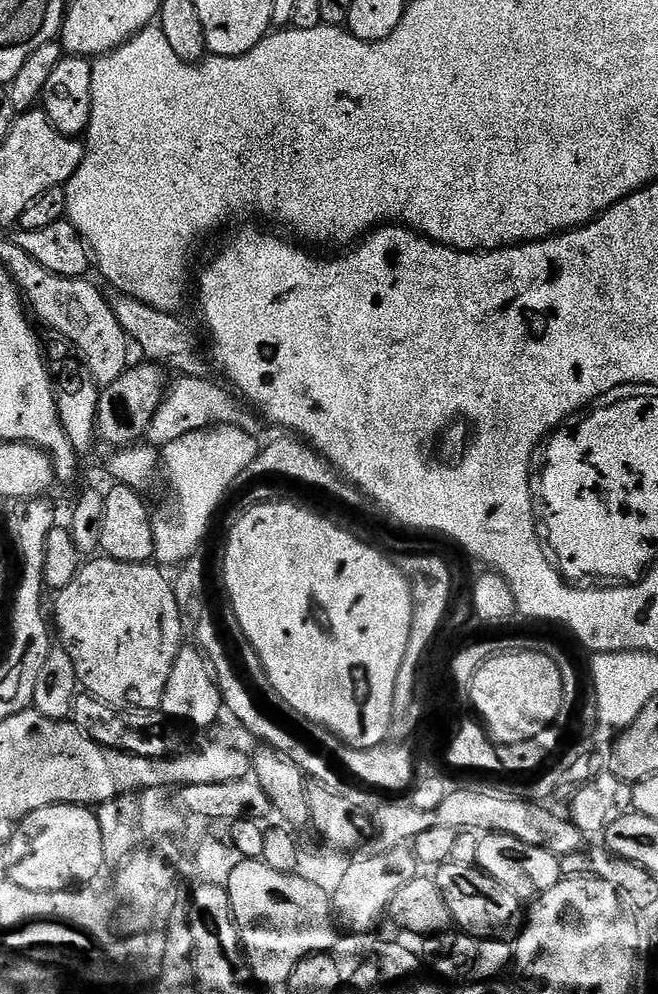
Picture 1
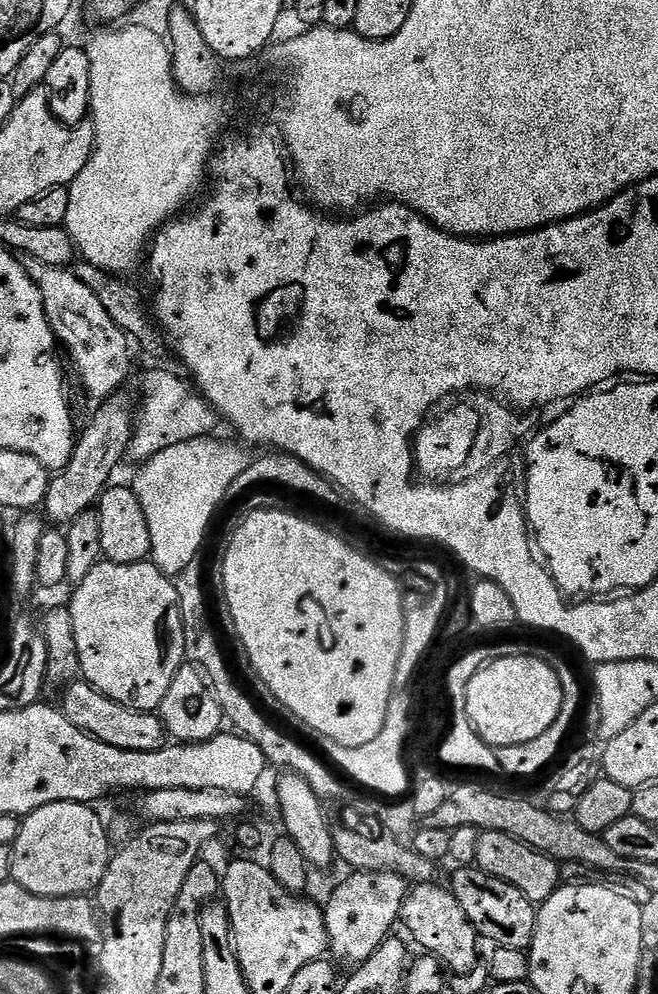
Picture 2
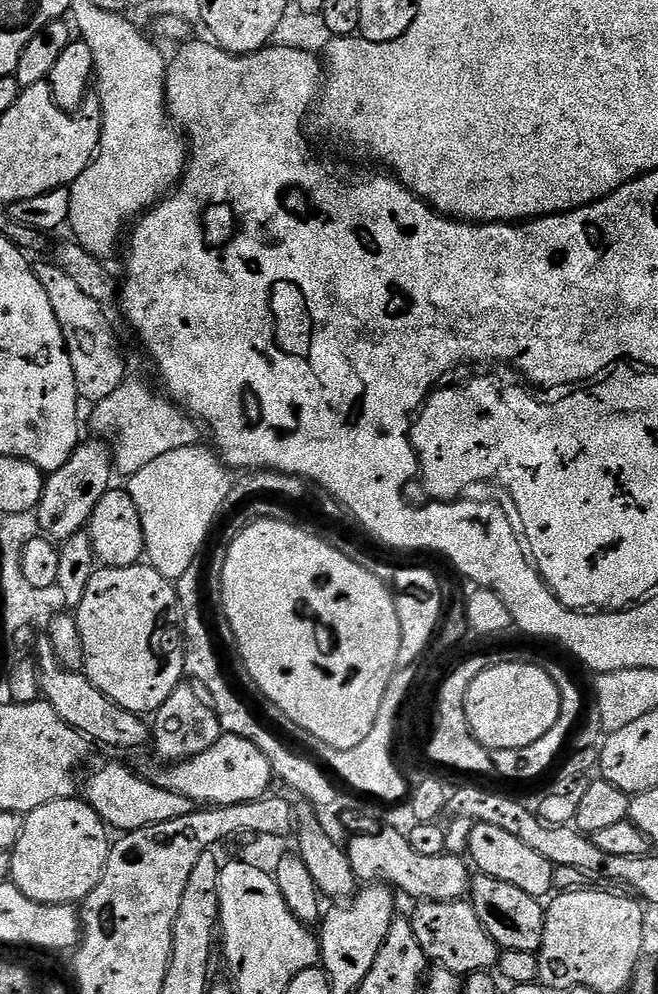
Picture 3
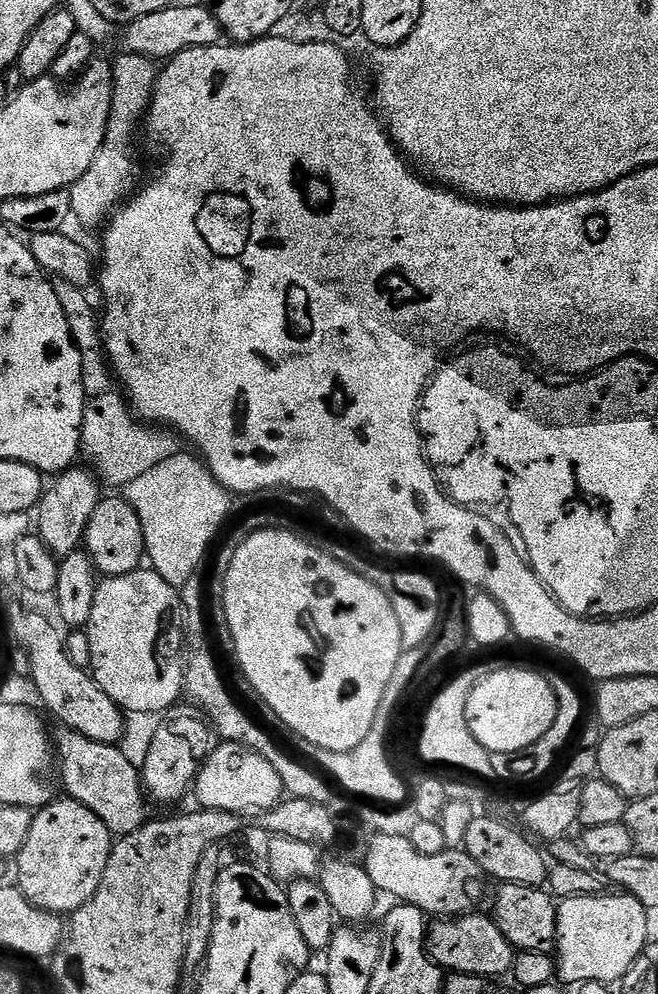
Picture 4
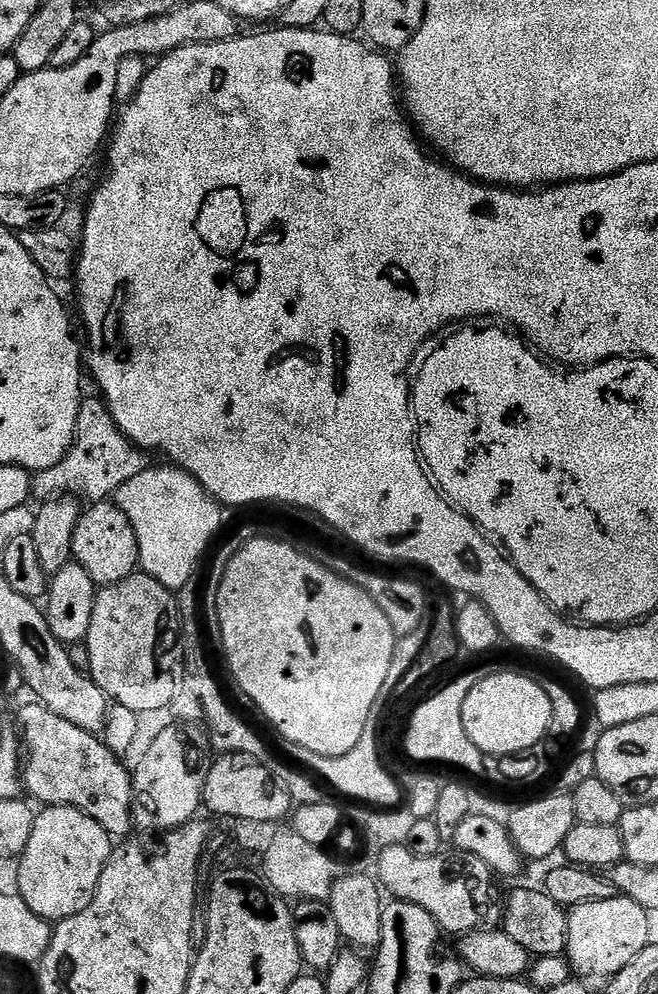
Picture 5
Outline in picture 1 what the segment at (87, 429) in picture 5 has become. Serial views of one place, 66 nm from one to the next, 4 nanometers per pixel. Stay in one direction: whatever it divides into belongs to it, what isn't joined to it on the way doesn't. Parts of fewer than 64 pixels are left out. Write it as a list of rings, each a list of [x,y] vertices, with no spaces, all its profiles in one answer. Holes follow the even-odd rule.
[[[177,377],[173,386],[167,389],[164,400],[155,412],[146,436],[149,443],[156,448],[163,448],[177,438],[197,432],[200,429],[215,427],[218,424],[232,425],[246,434],[257,438],[268,430],[267,423],[251,407],[248,407],[233,393],[228,394],[222,387],[208,381],[207,377]]]

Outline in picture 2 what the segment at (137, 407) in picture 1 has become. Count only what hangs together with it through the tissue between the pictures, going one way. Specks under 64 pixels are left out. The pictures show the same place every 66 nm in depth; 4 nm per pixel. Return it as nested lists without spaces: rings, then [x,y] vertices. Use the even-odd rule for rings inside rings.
[[[126,391],[113,393],[97,407],[100,409],[93,414],[92,421],[79,433],[70,462],[49,479],[42,512],[49,521],[52,519],[56,523],[53,525],[67,526],[80,514],[89,511],[99,501],[104,489],[109,487],[111,480],[108,479],[115,474],[120,459],[129,455],[134,427],[134,402],[132,406],[132,396]]]

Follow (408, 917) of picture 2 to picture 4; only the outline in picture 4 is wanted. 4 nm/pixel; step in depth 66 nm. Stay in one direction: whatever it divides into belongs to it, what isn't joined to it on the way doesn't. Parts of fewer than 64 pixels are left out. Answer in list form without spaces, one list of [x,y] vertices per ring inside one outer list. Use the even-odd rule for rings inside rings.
[[[465,914],[451,918],[436,918],[427,925],[424,949],[438,967],[449,973],[461,972],[471,976],[507,977],[512,970],[514,949],[512,943],[498,930],[491,915]]]

